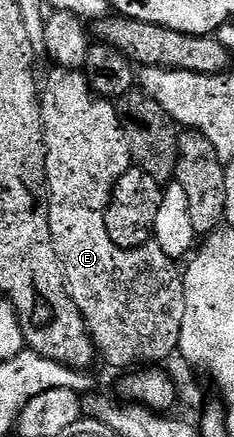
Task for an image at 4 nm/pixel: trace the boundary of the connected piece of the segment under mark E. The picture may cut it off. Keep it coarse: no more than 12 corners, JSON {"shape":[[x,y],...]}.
{"shape":[[85,71],[40,88],[52,246],[95,353],[178,352],[182,272],[104,226],[132,166]]}

